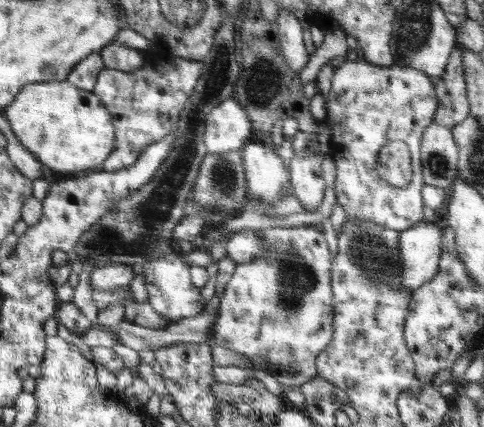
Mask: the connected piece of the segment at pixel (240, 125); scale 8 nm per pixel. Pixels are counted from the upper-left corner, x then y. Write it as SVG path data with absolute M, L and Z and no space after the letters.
M220 102L205 120L203 142L208 154L224 154L241 150L252 134L251 120L238 102Z

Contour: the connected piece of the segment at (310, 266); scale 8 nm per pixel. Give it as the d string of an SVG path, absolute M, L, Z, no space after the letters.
M302 225L300 227L290 227L290 228L268 228L258 230L259 235L263 238L261 242L261 247L263 250L259 252L259 256L250 262L237 264L231 279L226 283L226 288L224 293L220 297L220 308L216 312L216 318L212 321L212 339L206 343L210 348L214 344L218 346L223 346L229 350L234 351L245 356L252 364L251 369L261 370L272 375L283 388L283 396L287 392L288 386L302 386L305 382L312 380L317 376L318 372L316 369L316 358L318 354L322 353L322 350L325 350L328 343L332 341L334 334L334 306L333 306L333 291L331 286L331 251L329 246L326 243L324 234L321 229L316 229L315 226Z

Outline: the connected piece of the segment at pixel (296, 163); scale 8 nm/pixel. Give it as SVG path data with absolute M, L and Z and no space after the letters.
M295 154L290 163L293 195L311 213L322 204L326 187L321 164L322 157L298 157Z

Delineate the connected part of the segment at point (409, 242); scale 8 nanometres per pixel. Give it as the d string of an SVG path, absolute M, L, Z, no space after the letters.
M425 220L399 232L399 284L404 289L414 293L438 272L442 233L443 229L437 222Z

